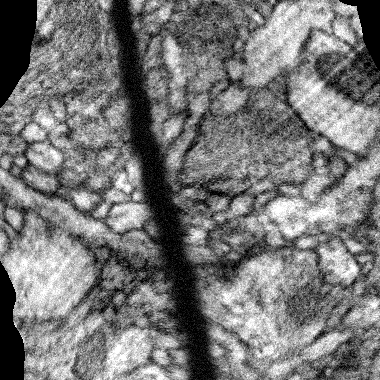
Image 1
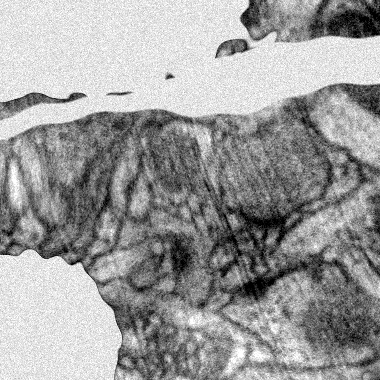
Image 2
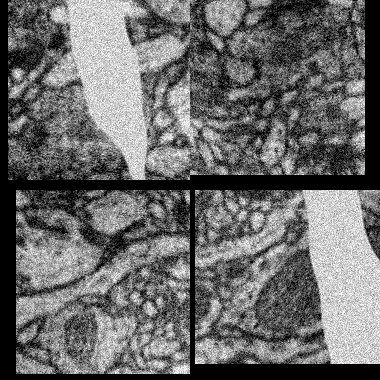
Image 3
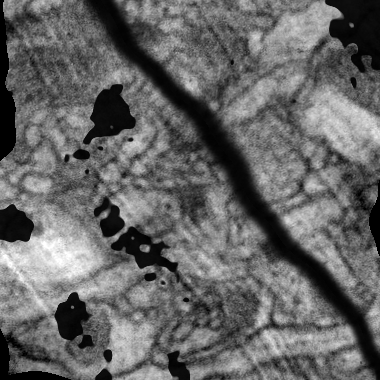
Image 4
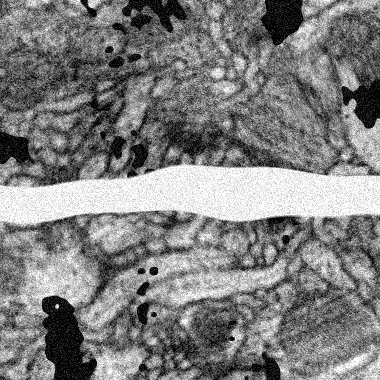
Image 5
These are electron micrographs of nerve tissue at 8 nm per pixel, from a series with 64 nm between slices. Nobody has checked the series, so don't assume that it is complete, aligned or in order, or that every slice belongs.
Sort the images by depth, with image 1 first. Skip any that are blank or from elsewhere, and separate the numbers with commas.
1, 2, 4, 3, 5

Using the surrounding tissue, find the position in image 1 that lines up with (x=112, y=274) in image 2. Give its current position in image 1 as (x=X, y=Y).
(x=130, y=224)

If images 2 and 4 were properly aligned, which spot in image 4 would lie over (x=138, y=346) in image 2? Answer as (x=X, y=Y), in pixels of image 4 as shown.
(x=151, y=297)

